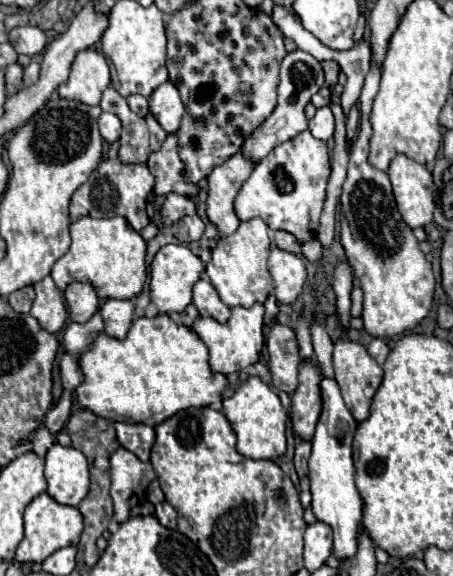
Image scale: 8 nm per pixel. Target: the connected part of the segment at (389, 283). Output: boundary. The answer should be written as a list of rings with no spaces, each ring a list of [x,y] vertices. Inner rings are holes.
[[[372,60],[360,94],[360,134],[350,148],[348,178],[340,198],[340,242],[348,264],[352,266],[354,276],[360,280],[360,288],[364,292],[364,330],[374,338],[390,338],[416,328],[420,320],[430,312],[436,282],[432,276],[432,266],[424,258],[412,228],[402,220],[396,208],[388,174],[368,164],[368,138],[372,134],[368,114],[378,92],[378,84],[380,66]]]

